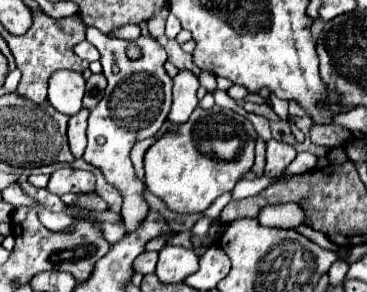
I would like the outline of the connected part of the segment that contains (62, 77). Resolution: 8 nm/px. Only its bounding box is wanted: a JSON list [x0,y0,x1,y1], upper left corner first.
[48,69,86,115]

